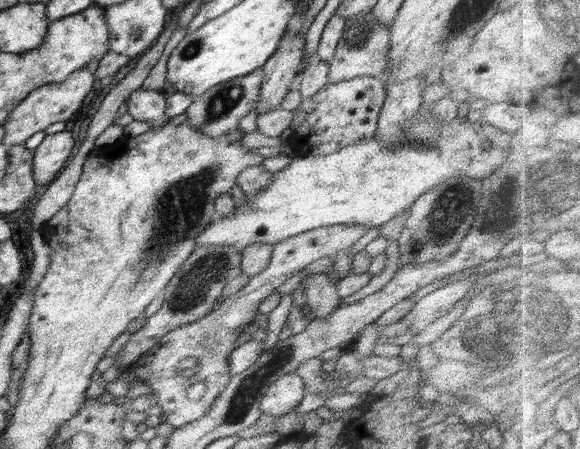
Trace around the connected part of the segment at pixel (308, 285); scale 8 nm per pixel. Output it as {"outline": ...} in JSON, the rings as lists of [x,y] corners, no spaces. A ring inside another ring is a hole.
{"outline":[[[309,274],[302,279],[303,293],[306,304],[312,309],[314,317],[323,319],[329,317],[341,303],[341,297],[337,294],[336,284],[331,282],[328,274]]]}

